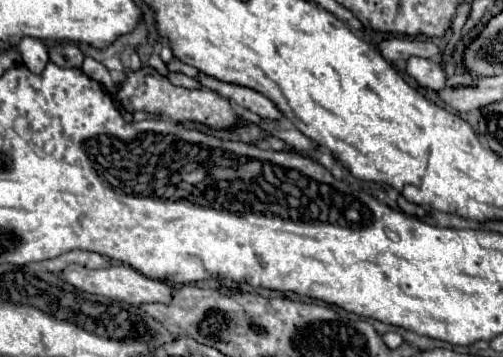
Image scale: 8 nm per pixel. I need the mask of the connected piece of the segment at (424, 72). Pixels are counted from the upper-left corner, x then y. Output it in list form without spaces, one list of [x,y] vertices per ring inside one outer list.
[[[409,58],[407,74],[419,82],[419,86],[429,90],[441,90],[445,86],[445,72],[435,60],[429,58]]]

